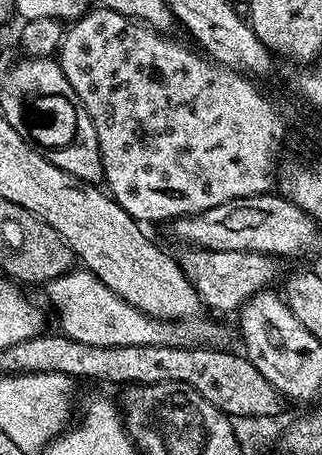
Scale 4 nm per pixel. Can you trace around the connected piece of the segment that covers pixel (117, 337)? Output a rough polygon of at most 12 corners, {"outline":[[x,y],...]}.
{"outline":[[86,268],[46,283],[58,329],[94,346],[219,344],[215,322],[151,318]]}

